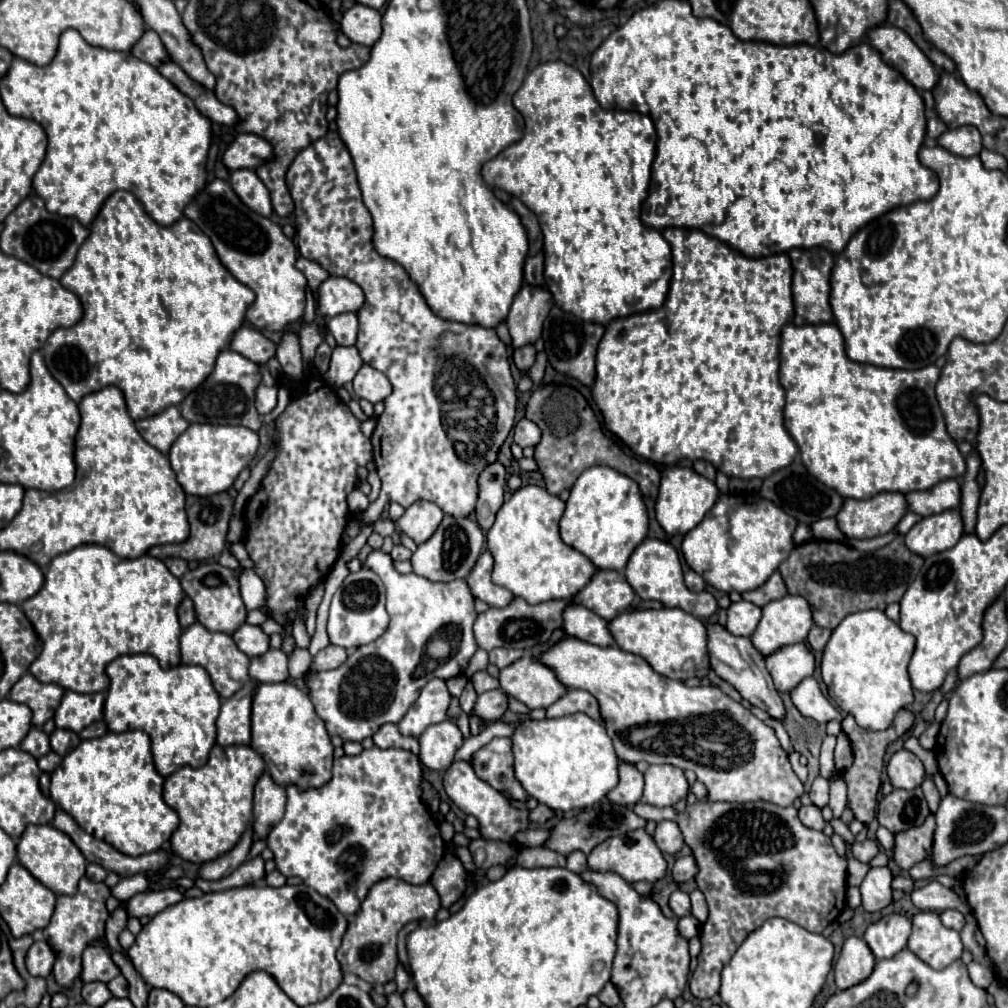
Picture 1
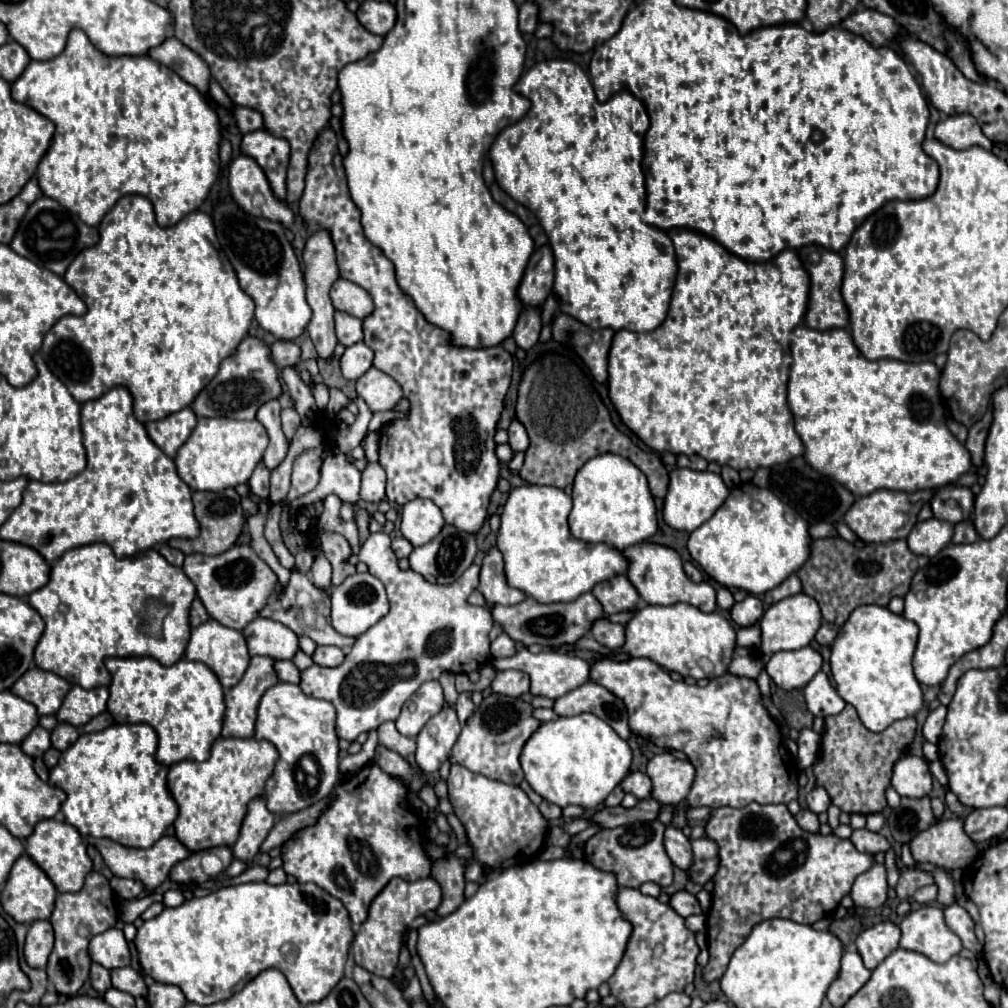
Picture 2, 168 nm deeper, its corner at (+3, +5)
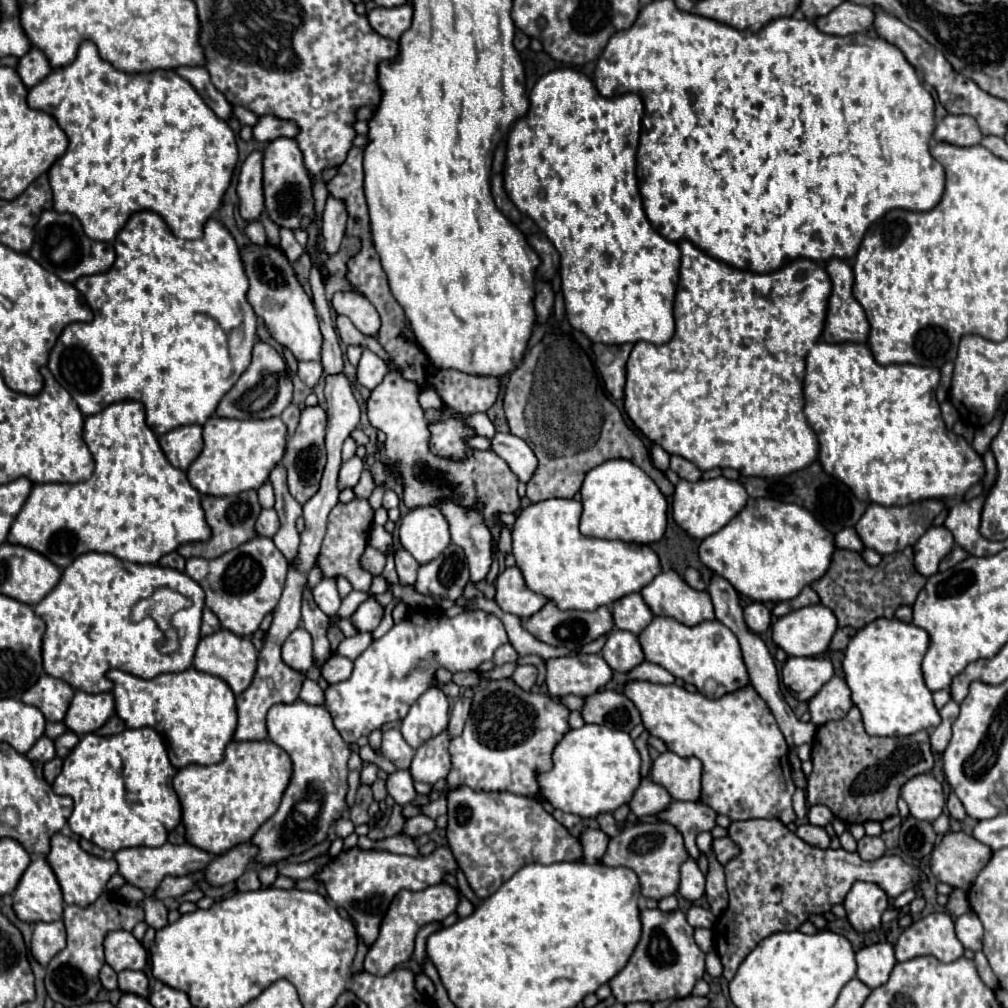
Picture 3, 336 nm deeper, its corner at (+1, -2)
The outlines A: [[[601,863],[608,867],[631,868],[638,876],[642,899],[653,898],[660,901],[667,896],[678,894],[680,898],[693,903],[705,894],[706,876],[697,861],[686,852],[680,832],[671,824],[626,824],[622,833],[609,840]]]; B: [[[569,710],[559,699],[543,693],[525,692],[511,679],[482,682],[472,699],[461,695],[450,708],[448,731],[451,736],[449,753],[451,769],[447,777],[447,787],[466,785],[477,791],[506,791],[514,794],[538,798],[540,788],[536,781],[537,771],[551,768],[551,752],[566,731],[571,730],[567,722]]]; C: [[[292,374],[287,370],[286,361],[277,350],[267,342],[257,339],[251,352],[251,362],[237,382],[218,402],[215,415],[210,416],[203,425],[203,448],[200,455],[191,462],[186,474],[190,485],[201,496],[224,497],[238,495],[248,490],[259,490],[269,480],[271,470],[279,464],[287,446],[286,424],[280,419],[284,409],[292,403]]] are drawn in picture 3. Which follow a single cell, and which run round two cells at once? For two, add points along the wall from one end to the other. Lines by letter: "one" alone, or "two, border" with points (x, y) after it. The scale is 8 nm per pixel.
A: two, border (688, 854), (678, 869), (679, 882), (676, 890), (677, 893)
B: two, border (471, 699), (469, 714), (462, 731), (451, 737)
C: two, border (214, 415), (236, 419), (279, 417)

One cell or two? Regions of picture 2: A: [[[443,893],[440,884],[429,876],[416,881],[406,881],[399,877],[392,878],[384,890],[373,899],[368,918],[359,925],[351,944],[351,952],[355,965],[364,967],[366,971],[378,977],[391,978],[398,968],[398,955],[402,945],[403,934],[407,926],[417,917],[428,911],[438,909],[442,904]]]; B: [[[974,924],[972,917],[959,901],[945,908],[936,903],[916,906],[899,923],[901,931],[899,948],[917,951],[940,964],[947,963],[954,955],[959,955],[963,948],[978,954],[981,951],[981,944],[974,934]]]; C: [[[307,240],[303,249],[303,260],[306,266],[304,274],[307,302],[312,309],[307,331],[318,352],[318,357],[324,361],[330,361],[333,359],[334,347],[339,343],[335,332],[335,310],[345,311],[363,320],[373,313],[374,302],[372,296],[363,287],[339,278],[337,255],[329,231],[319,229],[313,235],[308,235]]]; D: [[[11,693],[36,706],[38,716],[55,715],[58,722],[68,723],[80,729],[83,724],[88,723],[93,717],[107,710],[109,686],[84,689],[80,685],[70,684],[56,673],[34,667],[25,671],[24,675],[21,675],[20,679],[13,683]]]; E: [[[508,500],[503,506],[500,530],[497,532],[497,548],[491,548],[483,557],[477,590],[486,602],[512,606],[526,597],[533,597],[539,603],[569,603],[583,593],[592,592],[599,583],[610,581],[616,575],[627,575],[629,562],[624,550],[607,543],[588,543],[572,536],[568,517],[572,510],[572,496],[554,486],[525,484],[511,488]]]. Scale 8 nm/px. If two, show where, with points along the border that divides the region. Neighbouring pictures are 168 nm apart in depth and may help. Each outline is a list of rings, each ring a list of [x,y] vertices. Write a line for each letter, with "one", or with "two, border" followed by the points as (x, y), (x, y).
A: one
B: two, border (943, 908), (945, 924), (958, 937), (963, 947)
C: two, border (338, 277), (331, 284), (328, 292), (334, 310)
D: two, border (71, 684), (62, 699), (55, 714)
E: two, border (497, 547), (503, 556), (504, 573), (507, 582), (519, 588), (527, 595)

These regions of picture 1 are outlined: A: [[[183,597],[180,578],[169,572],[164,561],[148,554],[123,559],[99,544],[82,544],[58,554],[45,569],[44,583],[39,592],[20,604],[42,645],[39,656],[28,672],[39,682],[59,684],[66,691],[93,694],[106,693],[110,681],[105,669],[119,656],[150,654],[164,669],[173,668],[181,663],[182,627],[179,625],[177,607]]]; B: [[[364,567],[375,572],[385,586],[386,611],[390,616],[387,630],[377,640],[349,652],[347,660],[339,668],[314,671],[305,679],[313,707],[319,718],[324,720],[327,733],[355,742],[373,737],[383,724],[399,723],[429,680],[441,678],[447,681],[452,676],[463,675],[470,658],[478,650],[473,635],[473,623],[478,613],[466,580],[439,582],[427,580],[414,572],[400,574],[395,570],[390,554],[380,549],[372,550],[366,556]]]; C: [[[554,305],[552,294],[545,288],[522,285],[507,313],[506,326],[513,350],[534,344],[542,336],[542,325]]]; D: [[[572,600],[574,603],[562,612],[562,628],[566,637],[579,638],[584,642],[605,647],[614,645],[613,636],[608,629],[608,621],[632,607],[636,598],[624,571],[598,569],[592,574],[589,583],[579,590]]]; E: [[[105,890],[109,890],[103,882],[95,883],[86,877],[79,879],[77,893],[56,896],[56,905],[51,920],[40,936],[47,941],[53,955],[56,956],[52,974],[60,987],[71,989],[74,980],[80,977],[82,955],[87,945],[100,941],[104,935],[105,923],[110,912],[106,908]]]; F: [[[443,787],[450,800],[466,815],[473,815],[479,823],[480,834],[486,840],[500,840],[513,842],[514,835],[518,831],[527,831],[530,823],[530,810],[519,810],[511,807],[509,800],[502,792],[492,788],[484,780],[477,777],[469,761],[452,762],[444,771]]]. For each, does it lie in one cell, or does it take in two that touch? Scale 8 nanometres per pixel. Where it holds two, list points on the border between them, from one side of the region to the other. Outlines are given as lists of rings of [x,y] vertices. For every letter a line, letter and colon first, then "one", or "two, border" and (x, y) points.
A: one
B: one
C: one
D: two, border (574, 603), (591, 609), (607, 621)
E: one
F: one

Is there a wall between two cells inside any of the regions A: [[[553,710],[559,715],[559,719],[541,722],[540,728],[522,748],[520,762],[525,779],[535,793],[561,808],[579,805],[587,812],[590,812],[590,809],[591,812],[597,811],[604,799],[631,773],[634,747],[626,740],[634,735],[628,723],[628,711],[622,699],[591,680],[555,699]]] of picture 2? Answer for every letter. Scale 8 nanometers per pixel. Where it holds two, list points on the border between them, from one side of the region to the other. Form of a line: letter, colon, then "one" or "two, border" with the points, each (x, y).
A: two, border (559, 716), (572, 716), (580, 712), (592, 712), (604, 720), (625, 740)

